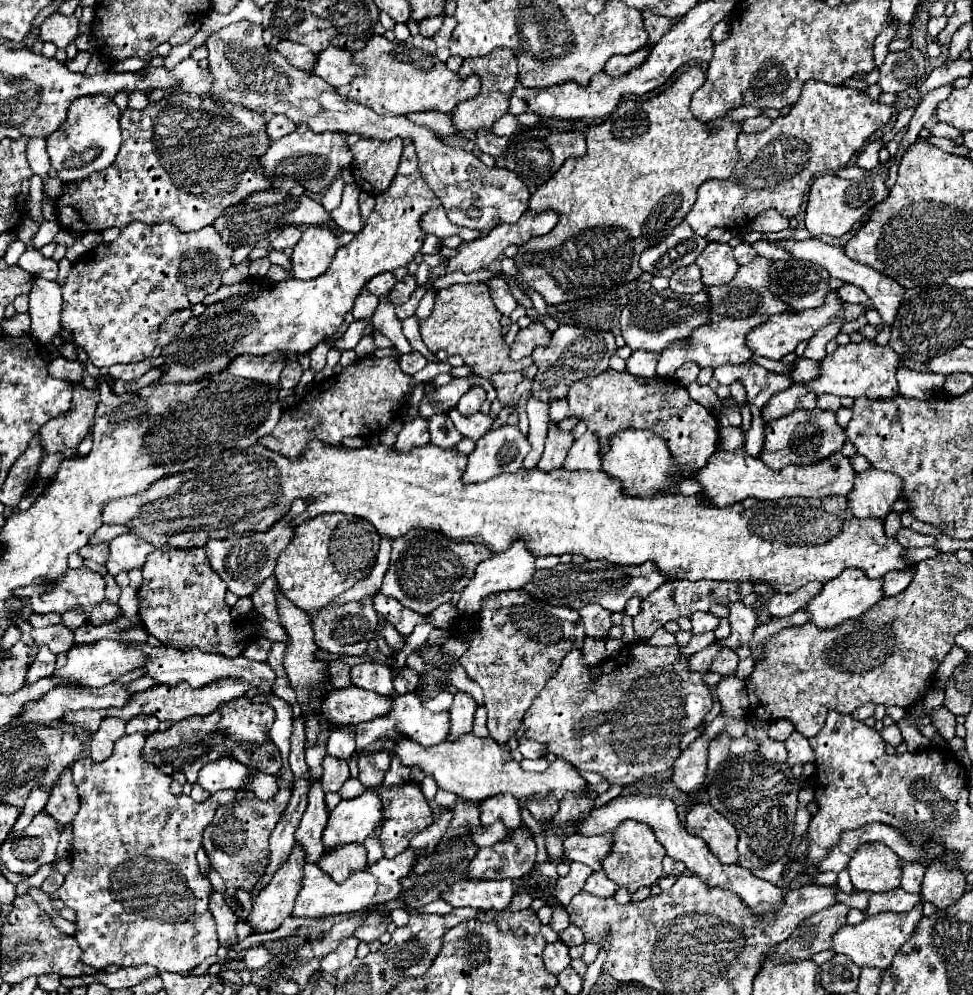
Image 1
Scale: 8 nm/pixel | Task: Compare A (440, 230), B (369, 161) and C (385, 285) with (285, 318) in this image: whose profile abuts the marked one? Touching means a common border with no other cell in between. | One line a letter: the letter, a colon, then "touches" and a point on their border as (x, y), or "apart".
A: touches (422, 216)
B: touches (396, 170)
C: touches (376, 275)

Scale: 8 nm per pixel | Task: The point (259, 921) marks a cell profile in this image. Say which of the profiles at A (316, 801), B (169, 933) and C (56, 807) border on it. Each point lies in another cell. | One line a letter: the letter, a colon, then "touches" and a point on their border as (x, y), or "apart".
A: touches (302, 850)
B: apart
C: apart

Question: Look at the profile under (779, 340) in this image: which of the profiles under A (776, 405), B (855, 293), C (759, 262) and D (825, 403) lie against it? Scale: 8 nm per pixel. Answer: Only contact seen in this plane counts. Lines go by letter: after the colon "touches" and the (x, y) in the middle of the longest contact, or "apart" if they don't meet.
A: apart
B: touches (852, 303)
C: touches (756, 326)
D: apart

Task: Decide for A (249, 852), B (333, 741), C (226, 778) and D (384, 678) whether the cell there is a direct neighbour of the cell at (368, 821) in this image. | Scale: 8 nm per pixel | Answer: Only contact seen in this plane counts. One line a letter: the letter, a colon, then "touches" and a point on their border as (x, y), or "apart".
A: apart
B: apart
C: apart
D: apart

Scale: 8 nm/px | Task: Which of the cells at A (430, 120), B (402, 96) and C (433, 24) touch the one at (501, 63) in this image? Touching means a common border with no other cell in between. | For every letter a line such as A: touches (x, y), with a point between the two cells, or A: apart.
A: touches (452, 124)
B: touches (471, 97)
C: apart

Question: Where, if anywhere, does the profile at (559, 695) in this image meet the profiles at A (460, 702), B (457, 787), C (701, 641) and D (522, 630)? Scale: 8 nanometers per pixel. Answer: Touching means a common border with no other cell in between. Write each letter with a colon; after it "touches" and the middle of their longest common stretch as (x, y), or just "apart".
A: apart
B: touches (569, 762)
C: touches (682, 654)
D: touches (548, 680)

